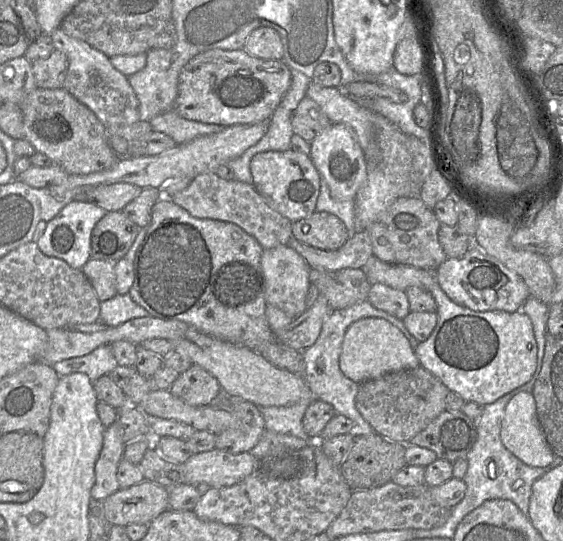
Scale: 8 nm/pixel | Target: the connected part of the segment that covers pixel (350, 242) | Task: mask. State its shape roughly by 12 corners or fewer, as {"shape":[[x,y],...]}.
{"shape":[[366,230],[352,232],[336,250],[298,241],[288,245],[310,268],[362,268],[373,256]]}

